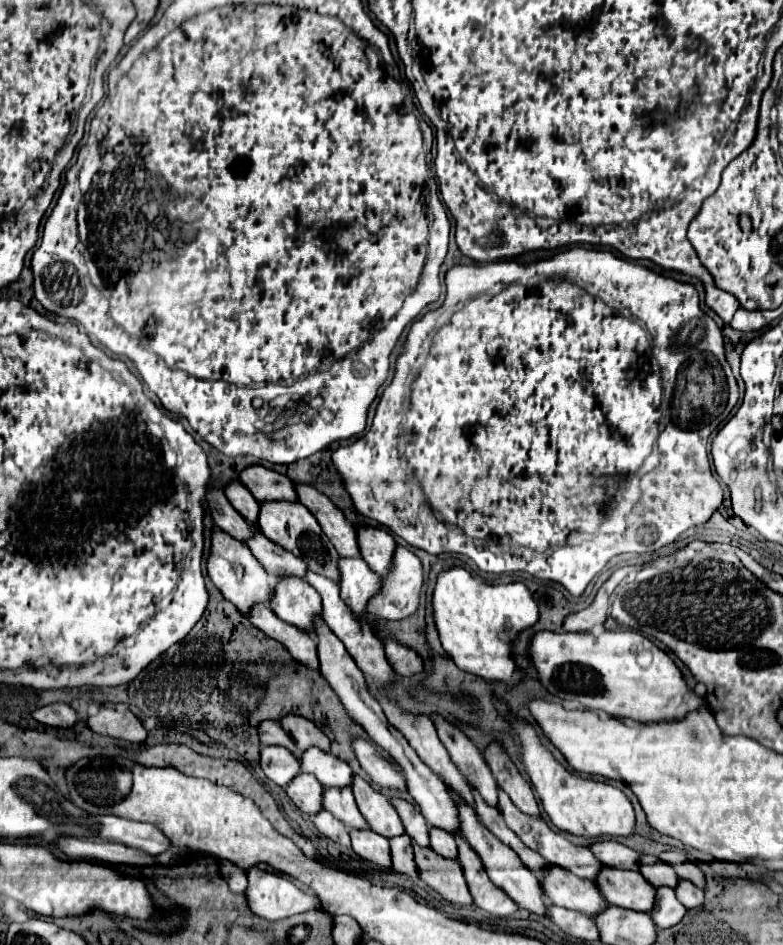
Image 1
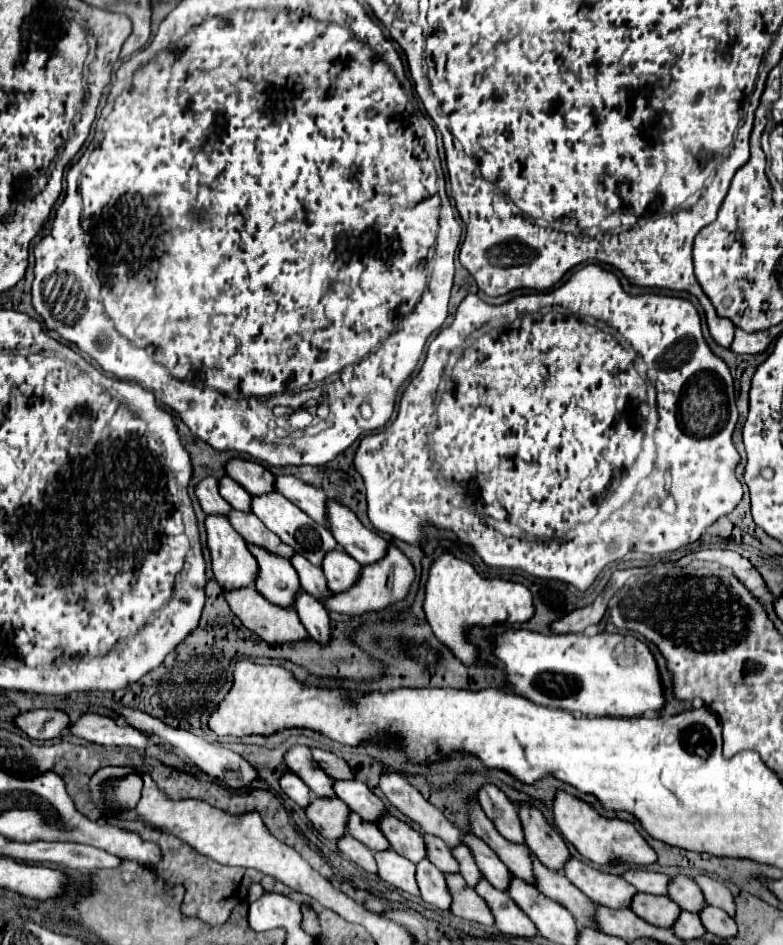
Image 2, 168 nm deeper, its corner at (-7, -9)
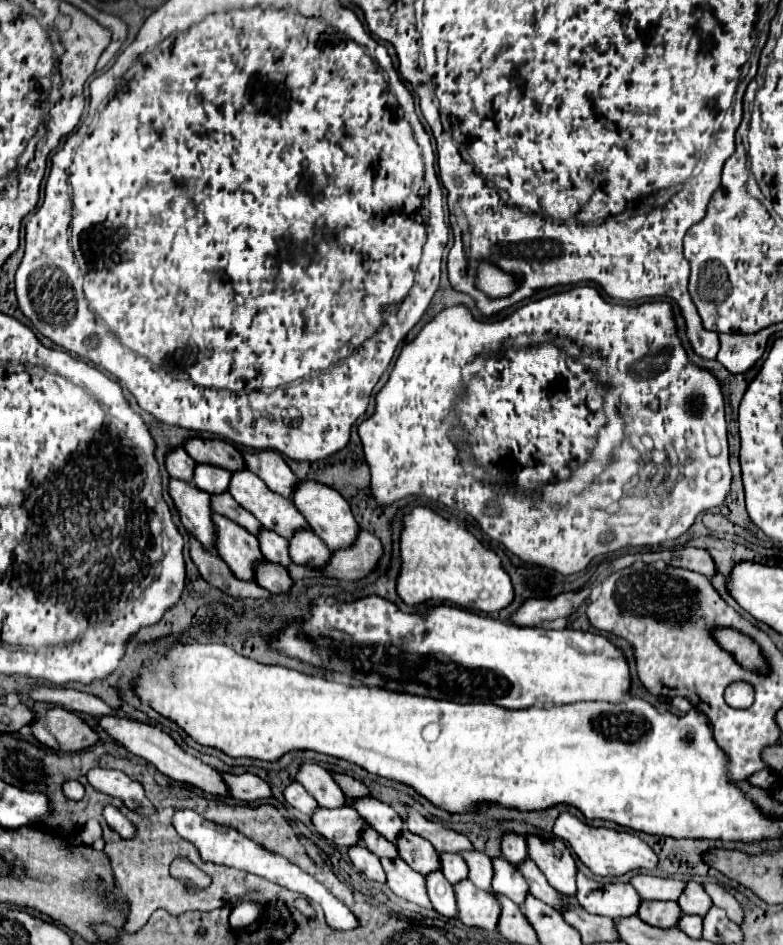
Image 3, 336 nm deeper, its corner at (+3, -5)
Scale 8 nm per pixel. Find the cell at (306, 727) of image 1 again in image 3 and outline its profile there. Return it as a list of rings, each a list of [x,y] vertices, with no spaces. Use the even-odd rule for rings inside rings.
[[[334,774],[334,778],[336,778],[338,786],[344,790],[344,794],[346,794],[348,800],[356,800],[356,798],[370,796],[368,788],[362,782],[358,782],[358,780],[350,778],[350,776],[340,776],[340,774]]]

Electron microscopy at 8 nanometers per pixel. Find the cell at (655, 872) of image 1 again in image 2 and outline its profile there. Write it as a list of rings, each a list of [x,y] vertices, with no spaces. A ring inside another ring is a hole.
[[[674,876],[668,884],[668,896],[688,912],[698,912],[700,906],[704,906],[702,890],[696,886],[696,882],[688,876]]]

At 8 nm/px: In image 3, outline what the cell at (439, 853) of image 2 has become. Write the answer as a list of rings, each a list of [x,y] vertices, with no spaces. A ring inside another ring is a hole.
[[[440,854],[442,858],[442,874],[450,884],[458,884],[468,878],[468,866],[460,854]]]

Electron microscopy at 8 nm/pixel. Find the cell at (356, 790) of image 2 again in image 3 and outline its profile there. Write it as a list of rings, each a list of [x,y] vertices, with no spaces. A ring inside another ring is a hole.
[[[372,796],[364,800],[358,798],[358,802],[352,802],[350,806],[354,806],[354,810],[358,810],[366,818],[366,822],[370,822],[370,826],[390,842],[396,842],[396,838],[404,830],[402,816],[394,808]]]

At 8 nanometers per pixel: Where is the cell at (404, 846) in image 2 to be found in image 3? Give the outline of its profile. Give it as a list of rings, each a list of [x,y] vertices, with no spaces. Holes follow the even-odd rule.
[[[408,830],[402,832],[402,836],[396,842],[400,858],[416,872],[428,876],[430,872],[440,870],[440,854],[426,842],[424,838],[418,838],[416,834],[410,834]]]

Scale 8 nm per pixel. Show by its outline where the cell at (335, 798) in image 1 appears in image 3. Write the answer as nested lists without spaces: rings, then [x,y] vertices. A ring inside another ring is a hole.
[[[366,830],[366,834],[362,834],[362,842],[364,846],[374,852],[378,858],[398,858],[398,848],[388,842],[386,838],[382,838],[376,830]]]

